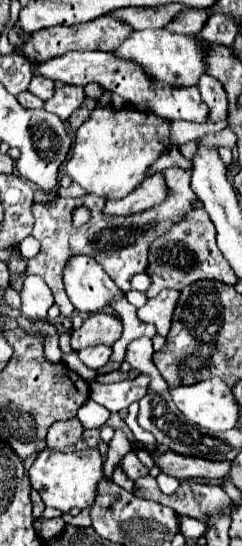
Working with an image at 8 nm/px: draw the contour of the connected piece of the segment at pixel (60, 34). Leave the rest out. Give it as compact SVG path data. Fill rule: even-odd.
M101 16L85 24L75 24L75 26L59 26L59 28L43 28L43 32L33 32L23 46L17 48L31 64L39 64L57 56L63 56L71 50L103 50L111 52L115 50L127 36L131 34L131 28L127 28L123 22L113 20L111 16Z

